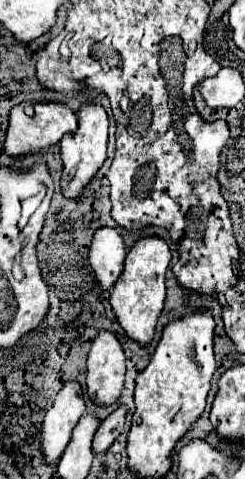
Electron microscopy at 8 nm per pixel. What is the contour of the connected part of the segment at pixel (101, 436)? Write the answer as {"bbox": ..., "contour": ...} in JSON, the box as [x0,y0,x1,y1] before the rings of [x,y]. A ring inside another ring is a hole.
{"bbox":[92,406,126,454],"contour":[[[118,406],[96,430],[94,434],[94,440],[92,440],[92,450],[96,454],[100,452],[106,452],[112,442],[122,434],[124,430],[124,422],[126,422],[126,406]]]}

